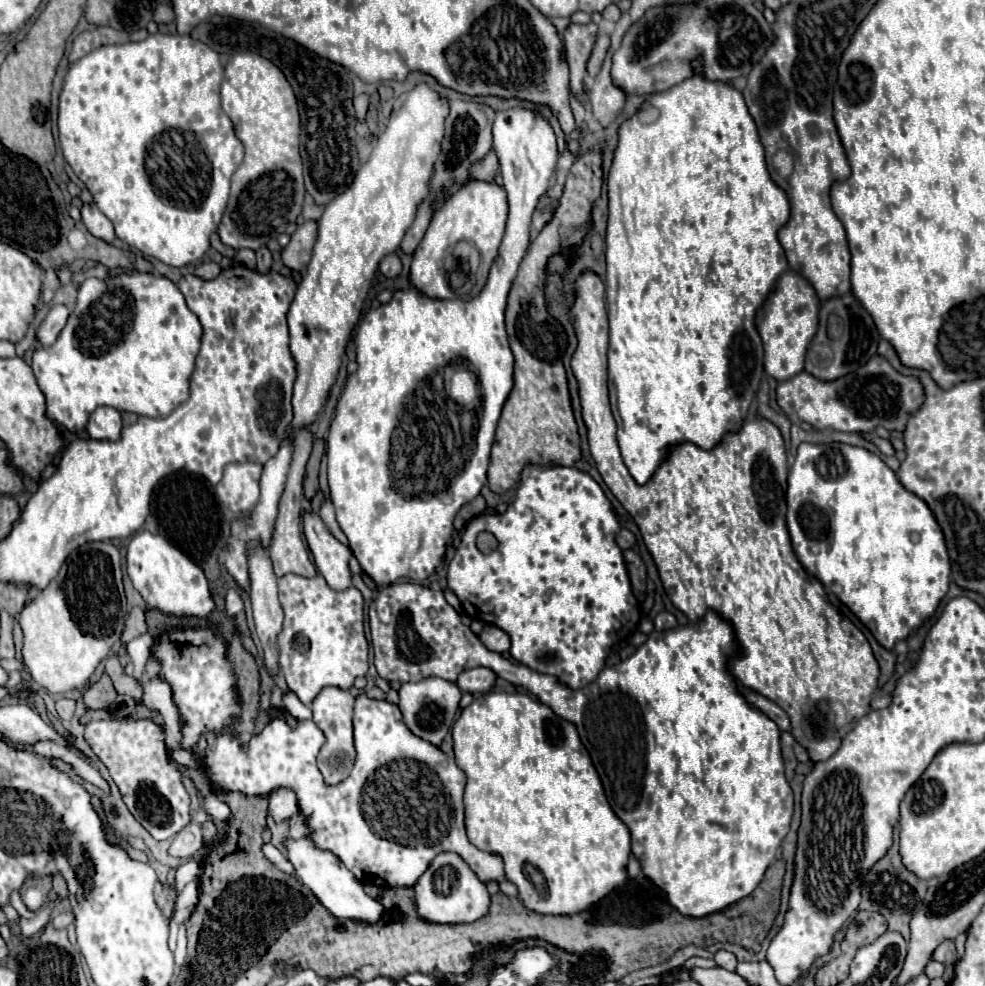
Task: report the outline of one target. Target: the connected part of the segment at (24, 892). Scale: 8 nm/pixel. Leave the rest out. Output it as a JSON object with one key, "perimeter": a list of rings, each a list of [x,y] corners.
{"perimeter":[[[29,876],[27,882],[21,886],[21,898],[27,908],[37,910],[51,890],[51,876]]]}

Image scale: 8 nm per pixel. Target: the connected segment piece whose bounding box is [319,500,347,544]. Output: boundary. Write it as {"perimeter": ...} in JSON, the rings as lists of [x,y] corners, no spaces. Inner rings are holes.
{"perimeter":[[[329,500],[323,502],[323,506],[321,506],[321,510],[319,510],[319,516],[321,516],[321,520],[325,522],[325,526],[329,528],[329,532],[331,532],[337,540],[341,540],[343,544],[347,544],[347,538],[343,536],[339,524],[335,522],[335,510],[333,510],[333,504],[331,504]]]}

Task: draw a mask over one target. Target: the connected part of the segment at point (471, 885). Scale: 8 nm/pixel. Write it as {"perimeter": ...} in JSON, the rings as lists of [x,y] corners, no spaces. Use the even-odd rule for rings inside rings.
{"perimeter":[[[455,852],[435,856],[425,874],[415,882],[415,906],[421,920],[429,924],[465,924],[483,918],[489,910],[487,886],[471,872],[469,864]]]}

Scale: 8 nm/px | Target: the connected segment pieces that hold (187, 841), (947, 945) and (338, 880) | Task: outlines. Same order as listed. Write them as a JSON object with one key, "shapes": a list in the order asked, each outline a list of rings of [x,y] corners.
{"shapes":[[[[197,822],[187,824],[171,842],[169,846],[169,856],[175,858],[183,858],[189,860],[191,856],[195,856],[199,852],[199,848],[203,846],[203,834],[201,834],[201,826]]],[[[943,942],[935,952],[933,952],[933,960],[939,960],[943,964],[953,964],[957,960],[957,952],[953,942]]],[[[305,836],[301,840],[287,840],[287,858],[291,860],[291,864],[297,870],[297,878],[319,898],[319,902],[337,918],[349,918],[349,920],[357,920],[357,922],[365,922],[365,924],[375,924],[381,920],[385,908],[383,904],[379,904],[377,900],[371,900],[365,890],[363,884],[353,876],[353,872],[349,872],[343,862],[331,854],[331,852],[323,852],[319,848],[315,848],[315,844],[311,844],[311,840]]]]}

